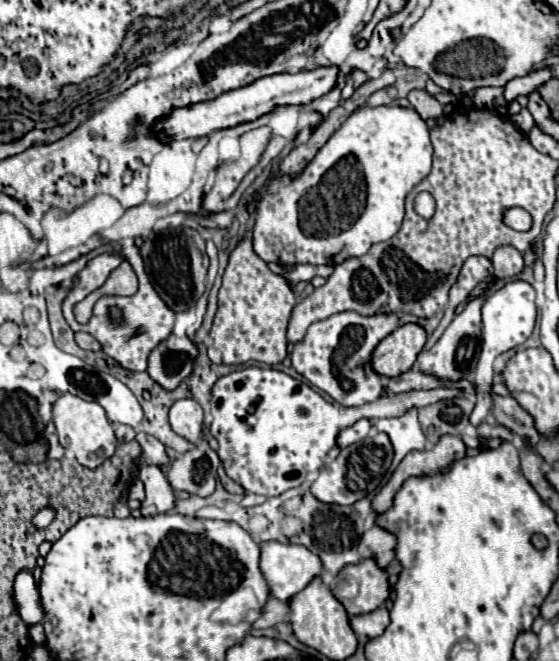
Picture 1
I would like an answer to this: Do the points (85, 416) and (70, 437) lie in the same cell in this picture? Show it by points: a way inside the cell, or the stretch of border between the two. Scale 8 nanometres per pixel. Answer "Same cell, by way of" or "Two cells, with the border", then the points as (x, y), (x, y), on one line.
Same cell, by way of (78, 429)

